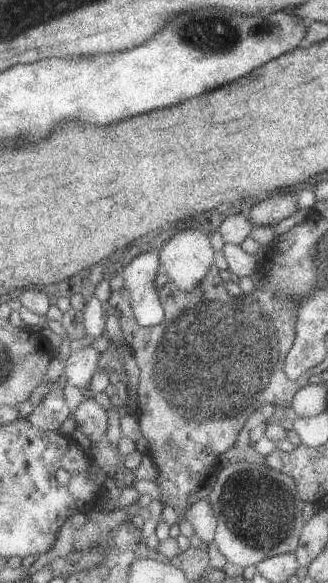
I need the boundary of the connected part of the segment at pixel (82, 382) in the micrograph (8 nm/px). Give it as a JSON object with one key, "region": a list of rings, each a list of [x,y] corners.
{"region":[[[93,345],[73,352],[66,360],[66,369],[64,370],[70,385],[76,386],[82,391],[89,388],[92,378],[100,370],[98,367],[100,358],[102,358],[102,352]]]}

